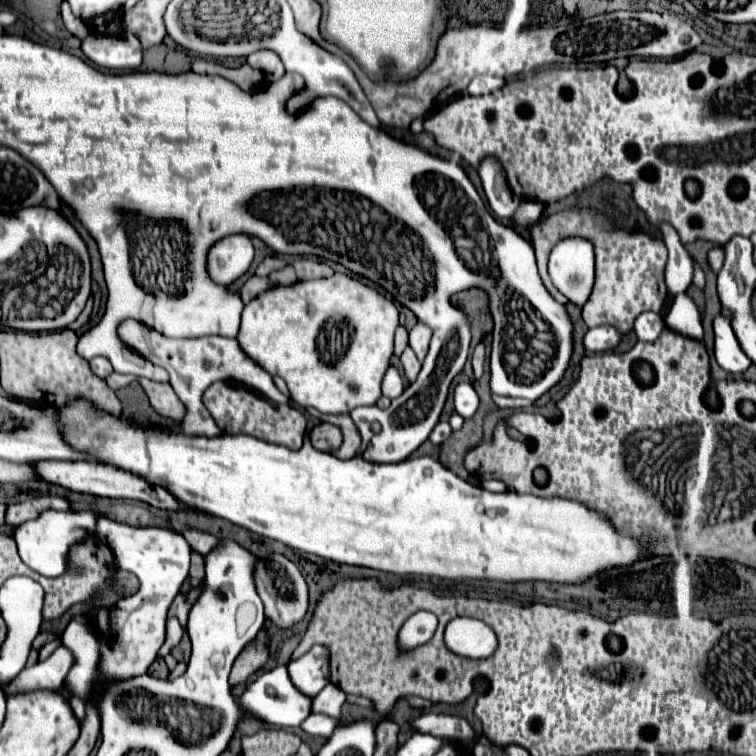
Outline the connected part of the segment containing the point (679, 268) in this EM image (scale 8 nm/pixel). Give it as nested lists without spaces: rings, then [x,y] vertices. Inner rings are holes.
[[[660,223],[662,239],[668,247],[668,265],[666,265],[666,287],[670,293],[682,293],[692,285],[692,257],[680,243],[678,233],[670,223]]]

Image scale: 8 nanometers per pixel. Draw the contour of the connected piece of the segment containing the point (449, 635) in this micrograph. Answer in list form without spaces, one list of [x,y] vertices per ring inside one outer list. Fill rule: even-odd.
[[[456,617],[444,631],[446,647],[466,659],[488,659],[498,649],[496,633],[480,619]]]

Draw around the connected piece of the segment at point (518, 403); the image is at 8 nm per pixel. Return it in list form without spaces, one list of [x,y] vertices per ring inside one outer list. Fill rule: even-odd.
[[[492,393],[492,401],[496,403],[498,409],[526,409],[526,407],[532,405],[532,401],[528,401],[528,399],[502,397],[502,395],[494,395],[494,393]]]

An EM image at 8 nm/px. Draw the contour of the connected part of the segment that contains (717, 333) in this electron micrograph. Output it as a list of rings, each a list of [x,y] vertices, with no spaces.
[[[722,313],[714,317],[714,357],[724,371],[734,375],[746,371],[752,365],[750,359],[740,349],[730,327],[730,321]]]

